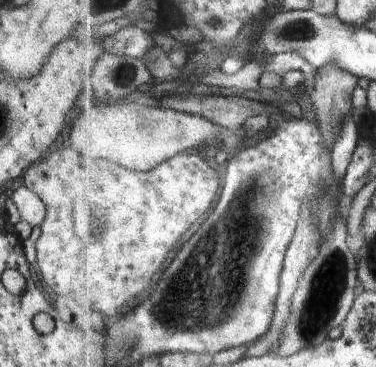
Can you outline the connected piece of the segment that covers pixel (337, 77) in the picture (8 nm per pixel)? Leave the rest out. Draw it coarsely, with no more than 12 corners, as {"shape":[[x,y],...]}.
{"shape":[[322,67],[311,99],[324,149],[354,109],[356,73]]}

